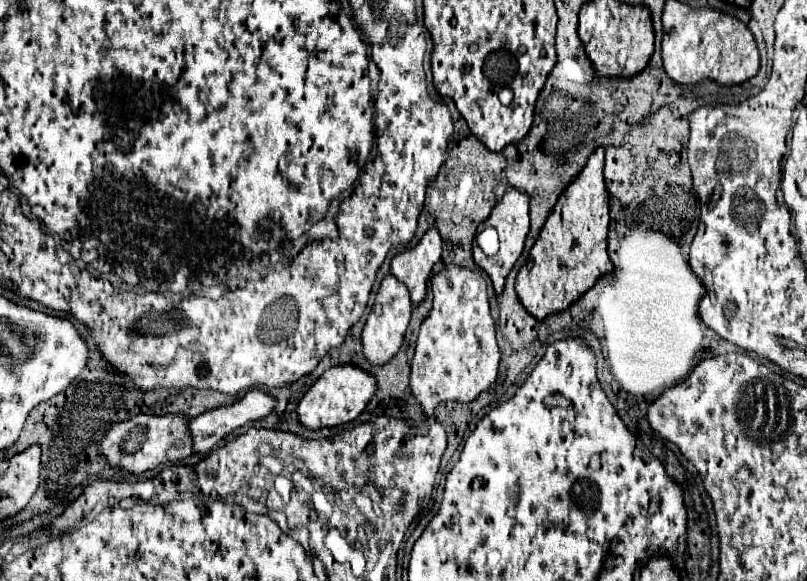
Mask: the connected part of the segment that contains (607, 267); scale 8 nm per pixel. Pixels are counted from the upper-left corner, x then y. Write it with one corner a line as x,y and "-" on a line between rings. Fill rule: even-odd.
596,149
590,159
584,165
584,171
580,171
562,191
558,197
552,213
548,215
530,255
534,259
532,269
526,273
522,271
516,279
516,293
520,303
526,307
530,315
536,319
544,319
556,311
564,311
570,303
574,303
580,295
584,295
596,281
598,277
606,275
612,271
612,263
606,253
606,239
608,239
608,189
604,181
604,153
606,149

